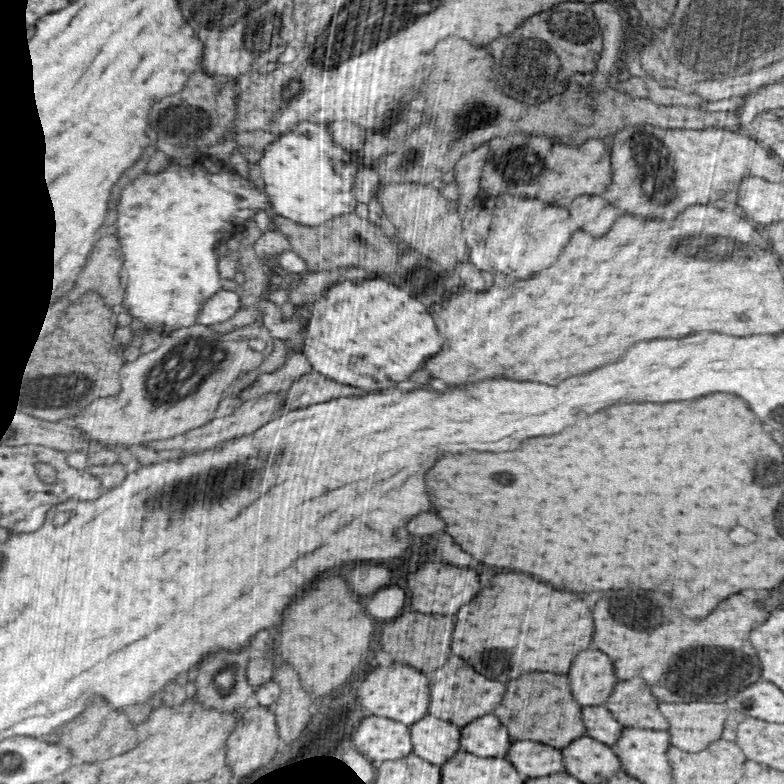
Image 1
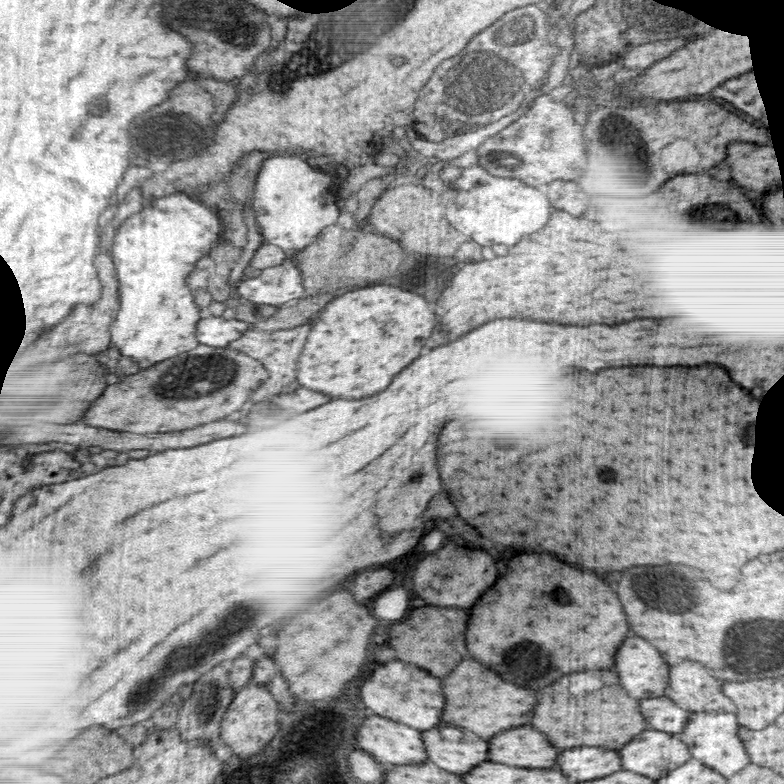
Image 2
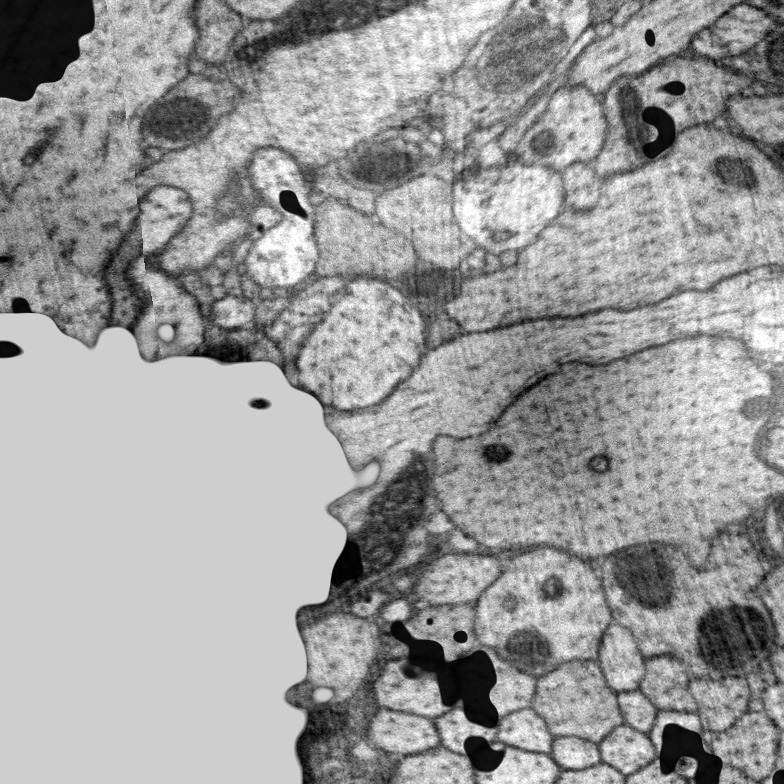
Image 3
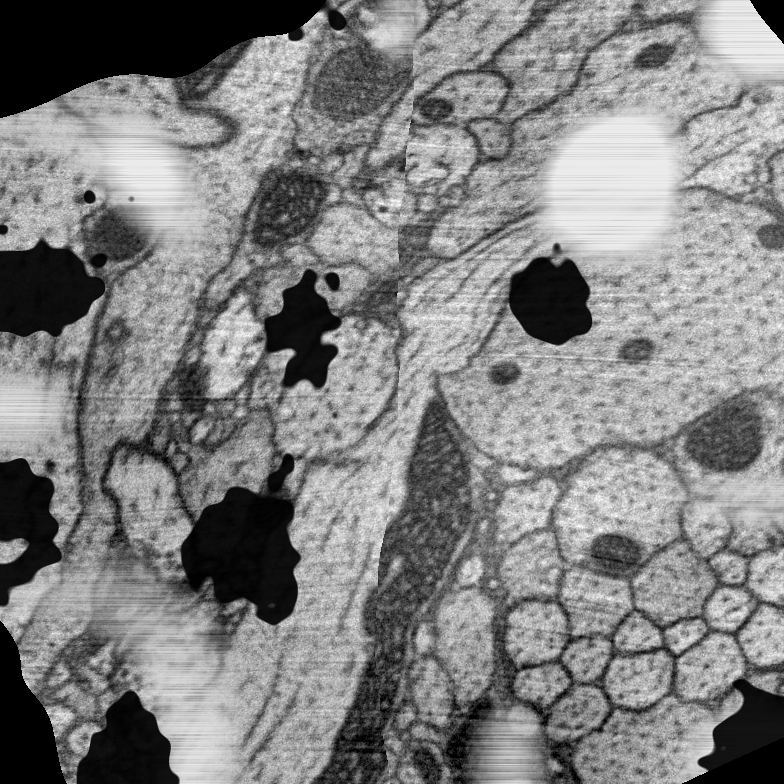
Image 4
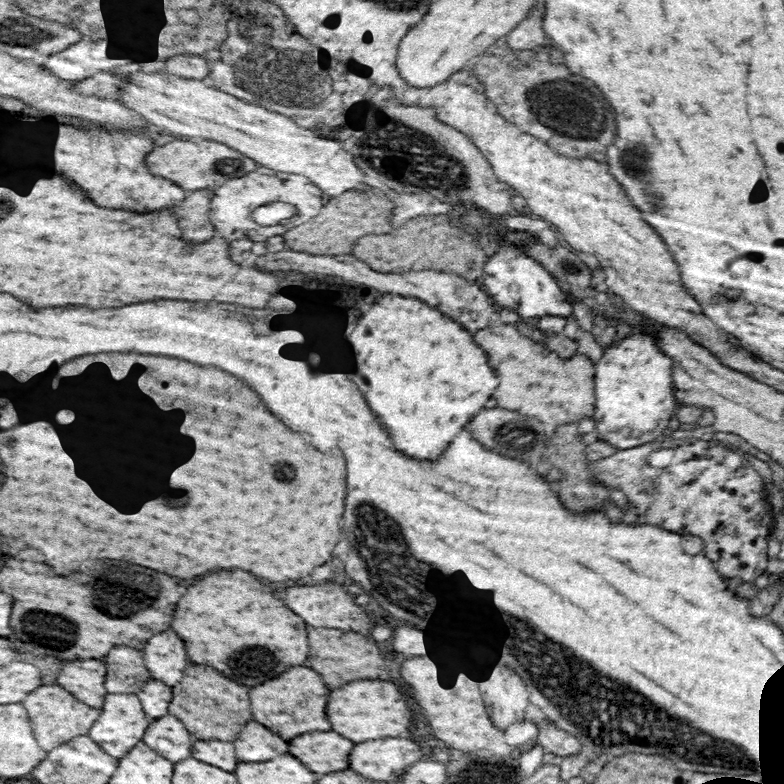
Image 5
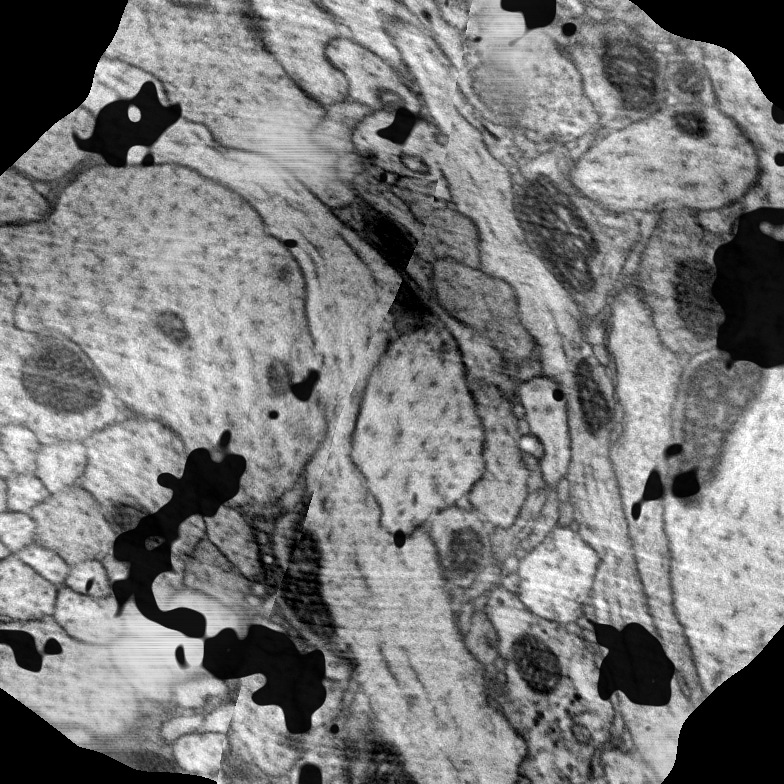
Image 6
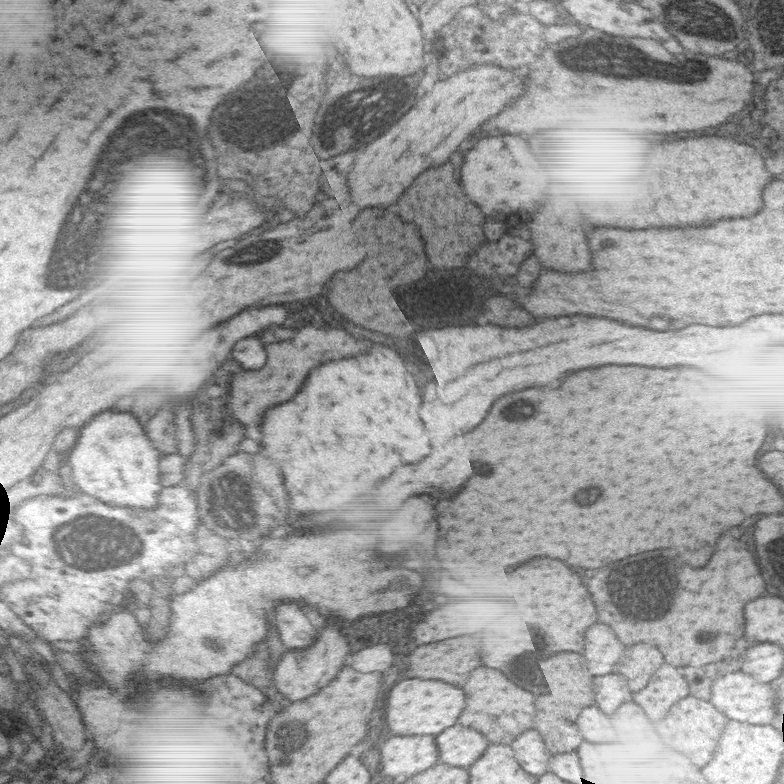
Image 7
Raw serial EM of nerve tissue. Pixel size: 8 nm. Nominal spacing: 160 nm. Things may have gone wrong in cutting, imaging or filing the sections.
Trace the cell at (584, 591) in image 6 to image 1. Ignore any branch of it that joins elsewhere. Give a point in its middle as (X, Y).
(168, 222)

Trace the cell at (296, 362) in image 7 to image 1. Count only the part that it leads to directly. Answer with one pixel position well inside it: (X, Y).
(177, 387)

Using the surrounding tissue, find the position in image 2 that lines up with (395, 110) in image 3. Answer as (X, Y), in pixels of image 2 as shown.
(386, 128)

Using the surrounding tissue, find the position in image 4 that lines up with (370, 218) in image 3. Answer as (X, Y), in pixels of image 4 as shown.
(301, 265)

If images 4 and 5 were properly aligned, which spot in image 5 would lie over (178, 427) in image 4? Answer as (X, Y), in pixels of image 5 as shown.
(583, 305)

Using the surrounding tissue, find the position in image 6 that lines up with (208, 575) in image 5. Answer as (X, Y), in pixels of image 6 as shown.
(149, 420)

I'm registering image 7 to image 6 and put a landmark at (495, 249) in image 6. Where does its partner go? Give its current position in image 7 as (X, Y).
(396, 179)

